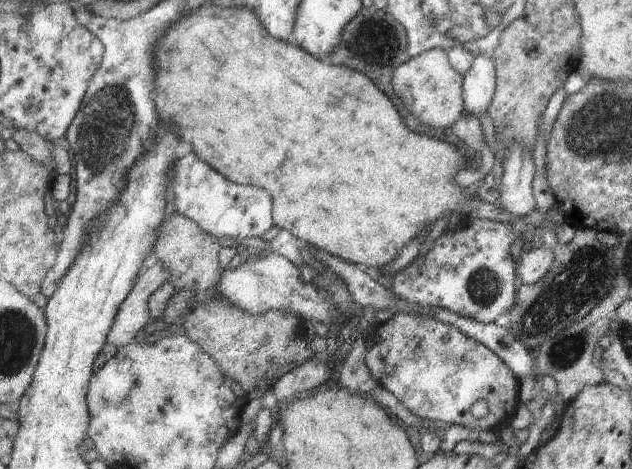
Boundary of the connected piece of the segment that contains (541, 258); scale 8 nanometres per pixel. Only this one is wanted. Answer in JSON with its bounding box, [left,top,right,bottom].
[517,249,555,284]

